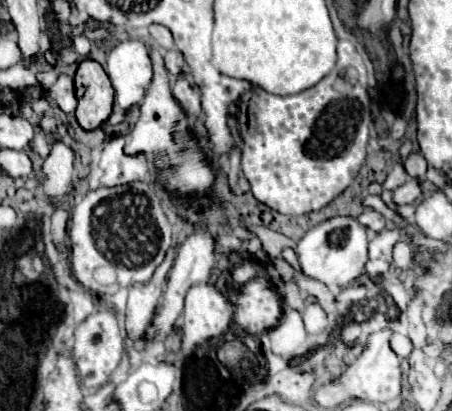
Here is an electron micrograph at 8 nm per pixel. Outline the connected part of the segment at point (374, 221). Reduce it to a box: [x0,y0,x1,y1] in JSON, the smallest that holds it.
[357,209,385,231]

